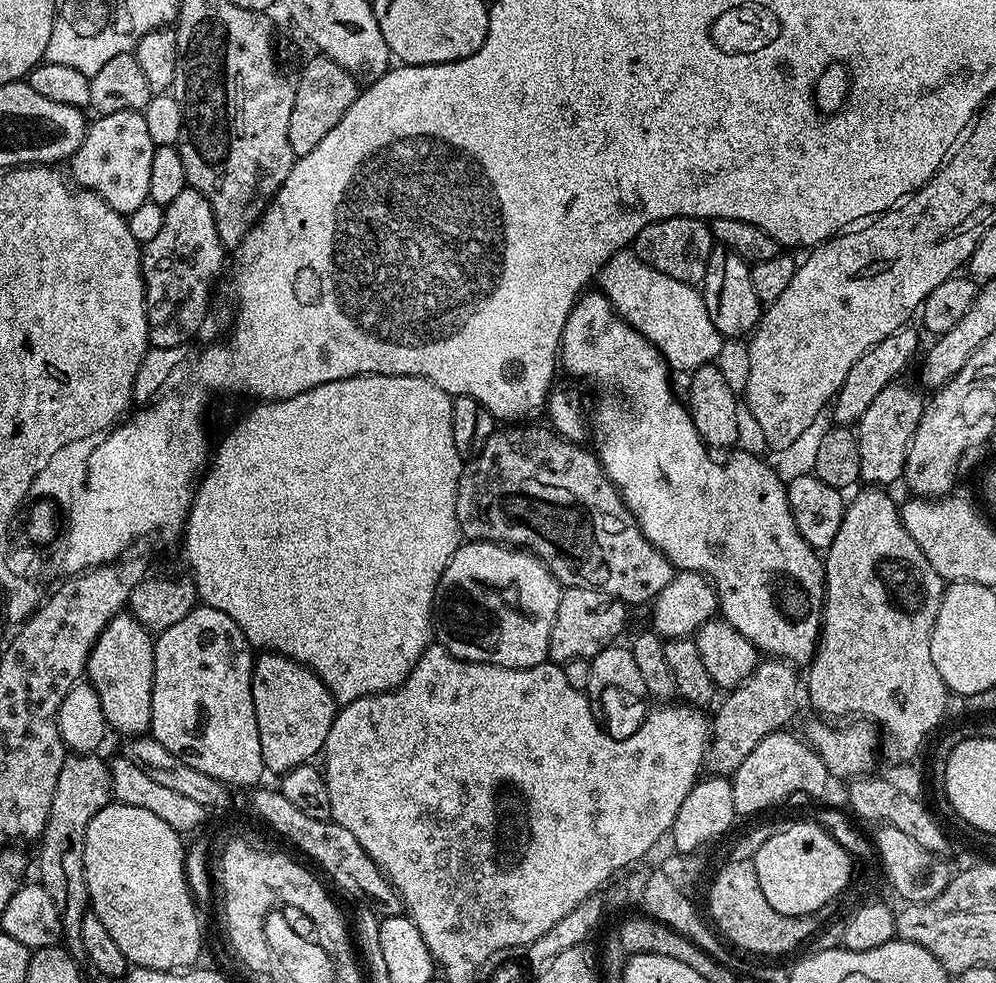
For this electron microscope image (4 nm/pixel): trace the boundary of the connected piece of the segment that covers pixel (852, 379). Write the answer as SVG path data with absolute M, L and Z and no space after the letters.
M912 326L899 328L894 334L882 338L882 342L878 342L873 348L866 350L866 354L862 354L862 358L858 358L858 362L854 362L850 374L846 374L846 382L842 382L830 408L830 413L832 412L833 418L836 419L833 421L837 425L852 426L859 422L862 414L866 414L870 402L874 402L874 398L878 398L878 394L882 394L884 387L899 377L896 375L915 358L916 351L920 348L921 333L917 332L912 329Z

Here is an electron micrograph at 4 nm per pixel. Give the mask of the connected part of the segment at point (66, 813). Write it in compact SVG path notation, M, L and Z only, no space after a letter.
M72 754L58 770L58 786L54 786L54 802L50 802L50 818L46 818L44 832L40 835L40 876L38 883L50 894L64 927L63 939L73 956L84 956L80 931L82 918L90 910L88 887L84 873L84 839L90 818L98 814L113 799L109 765L103 764L96 754Z

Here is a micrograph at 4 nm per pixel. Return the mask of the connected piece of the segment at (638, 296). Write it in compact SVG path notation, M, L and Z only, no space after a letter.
M631 250L616 252L604 263L598 275L598 288L607 296L612 304L612 309L624 319L630 326L634 326L642 335L648 339L652 345L663 356L668 363L669 369L685 374L691 374L704 364L713 363L717 358L716 351L723 344L726 344L725 337L721 336L719 330L710 322L710 310L706 310L704 293L699 287L685 286L678 282L678 278L670 278L642 262L636 257L636 253Z

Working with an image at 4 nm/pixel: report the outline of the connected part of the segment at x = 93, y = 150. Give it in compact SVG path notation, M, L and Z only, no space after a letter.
M118 110L114 114L97 115L95 119L96 121L93 124L91 121L87 125L82 146L78 146L78 150L70 158L73 176L71 176L71 179L79 187L87 188L99 194L114 211L121 214L136 212L143 204L147 205L149 203L150 165L156 149L156 144L150 140L143 111Z

